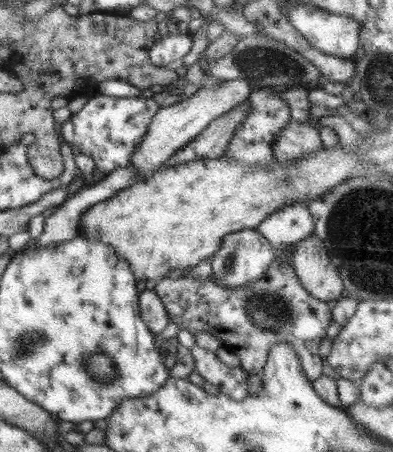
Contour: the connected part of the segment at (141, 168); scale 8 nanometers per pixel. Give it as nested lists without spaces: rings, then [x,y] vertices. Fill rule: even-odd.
[[[225,80],[218,86],[201,88],[197,93],[180,102],[160,107],[153,116],[141,143],[135,148],[128,166],[133,166],[138,174],[144,177],[152,175],[176,151],[181,150],[192,139],[195,139],[195,136],[199,135],[210,124],[210,121],[246,101],[253,90],[254,86],[245,80]]]

